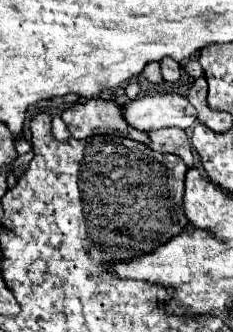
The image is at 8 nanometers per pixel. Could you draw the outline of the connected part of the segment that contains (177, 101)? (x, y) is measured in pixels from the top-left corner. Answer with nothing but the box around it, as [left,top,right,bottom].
[121,94,197,132]

